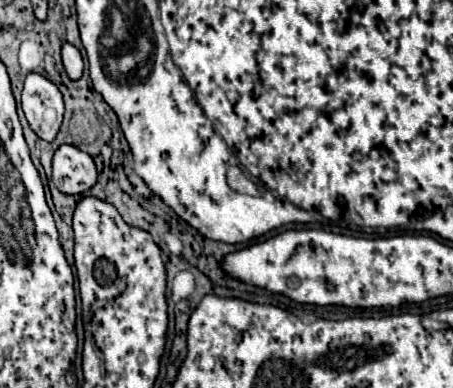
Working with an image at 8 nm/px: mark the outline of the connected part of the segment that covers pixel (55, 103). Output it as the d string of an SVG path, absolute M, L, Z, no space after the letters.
M29 74L23 88L23 112L33 132L53 142L63 120L63 96L59 88L39 74Z

